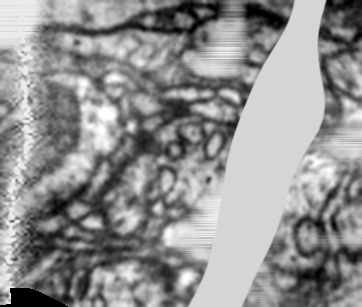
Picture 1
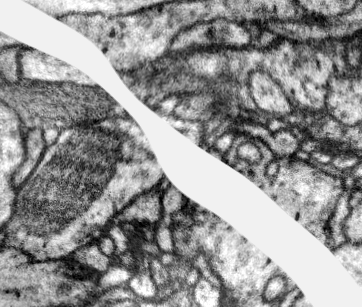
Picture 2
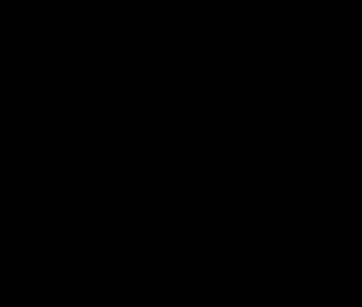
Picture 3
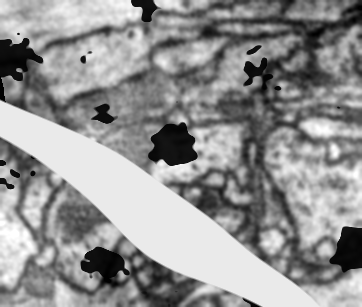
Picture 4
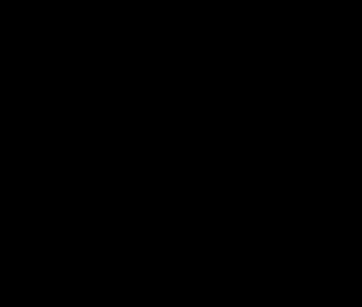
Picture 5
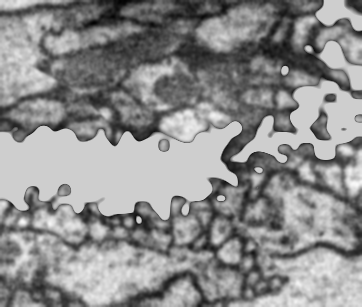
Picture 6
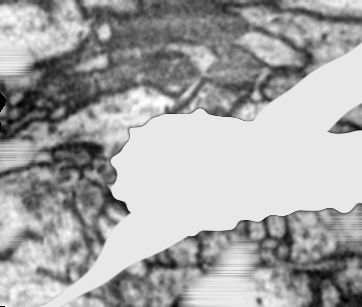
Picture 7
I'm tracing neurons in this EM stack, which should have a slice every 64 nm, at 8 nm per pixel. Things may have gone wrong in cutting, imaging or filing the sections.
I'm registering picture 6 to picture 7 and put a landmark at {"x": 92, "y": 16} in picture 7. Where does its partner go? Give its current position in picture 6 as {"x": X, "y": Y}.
{"x": 255, "y": 36}

